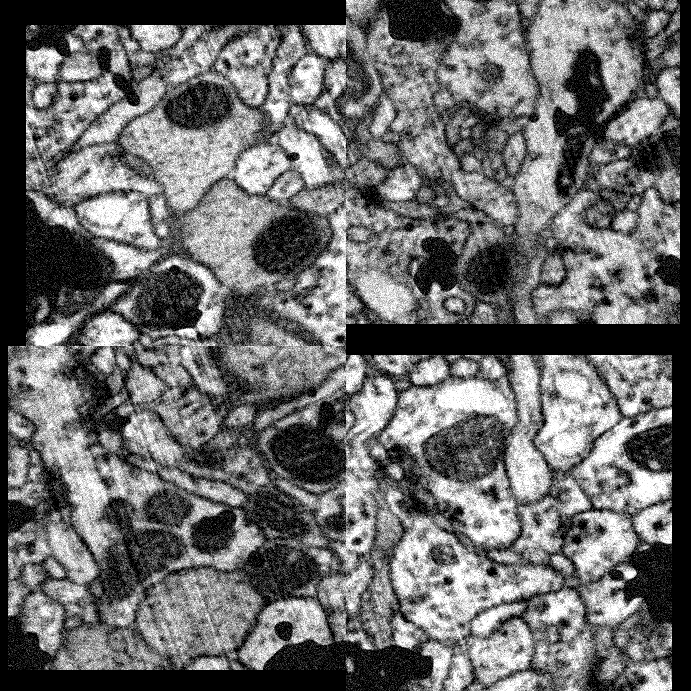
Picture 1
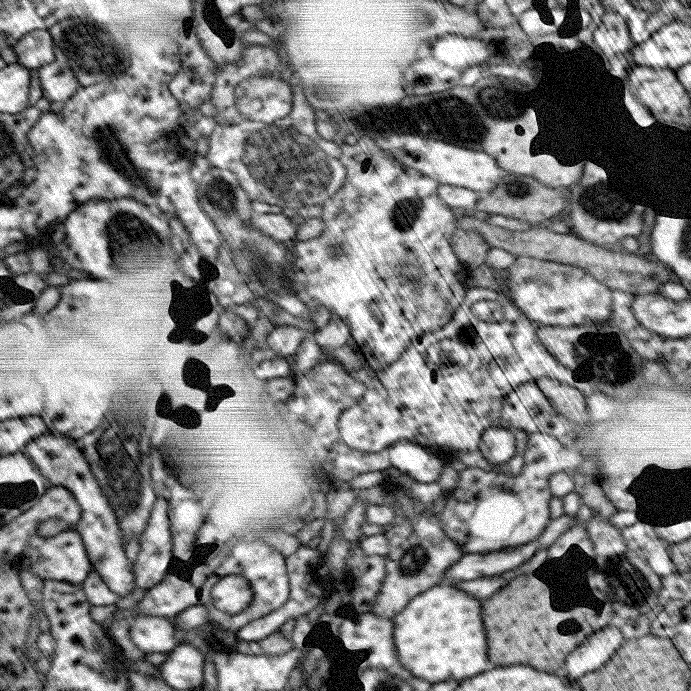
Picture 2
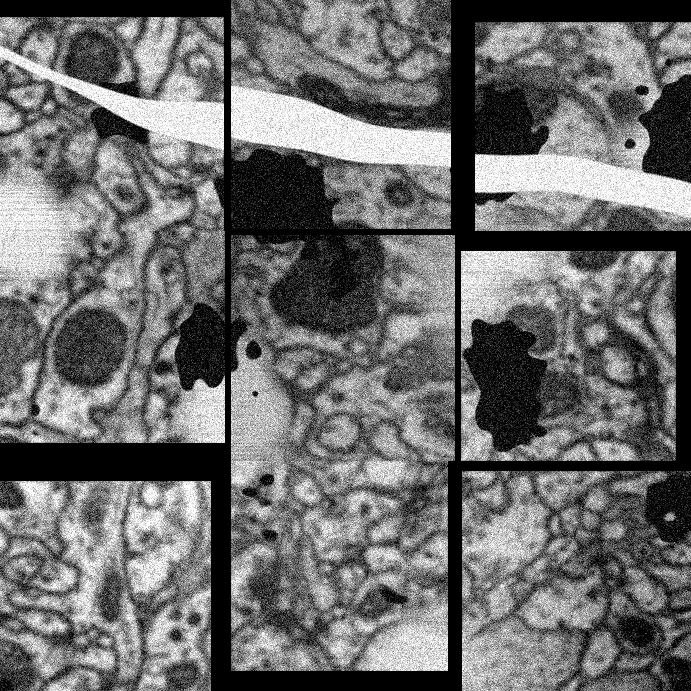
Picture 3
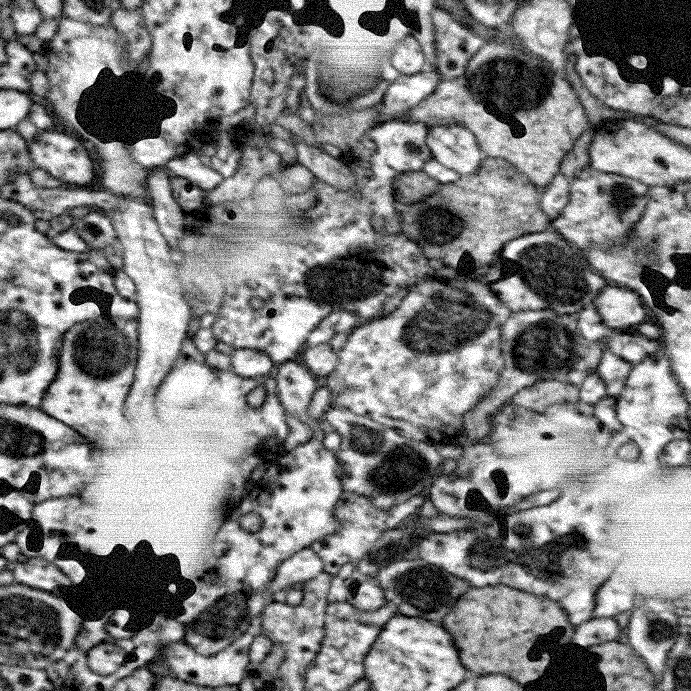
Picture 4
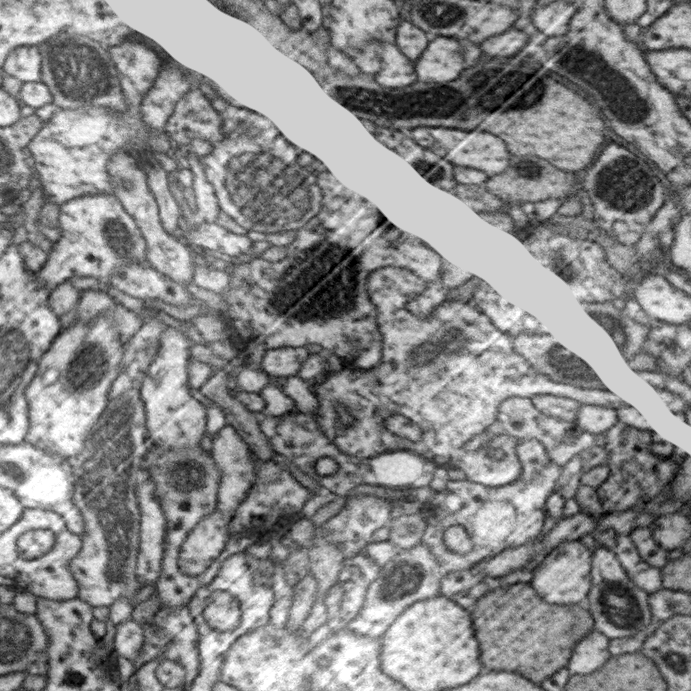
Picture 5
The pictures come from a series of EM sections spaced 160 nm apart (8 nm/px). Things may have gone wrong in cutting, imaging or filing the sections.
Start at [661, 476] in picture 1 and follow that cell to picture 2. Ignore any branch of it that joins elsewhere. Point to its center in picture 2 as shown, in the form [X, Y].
[61, 464]

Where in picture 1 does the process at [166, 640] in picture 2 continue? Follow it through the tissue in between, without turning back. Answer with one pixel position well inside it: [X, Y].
[645, 635]

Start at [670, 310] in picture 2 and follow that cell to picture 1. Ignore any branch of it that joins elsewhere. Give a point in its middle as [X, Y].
[109, 336]

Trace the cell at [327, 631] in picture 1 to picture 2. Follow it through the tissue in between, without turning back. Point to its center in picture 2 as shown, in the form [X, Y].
[439, 636]

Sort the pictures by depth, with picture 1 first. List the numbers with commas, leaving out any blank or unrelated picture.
1, 4, 3, 5, 2

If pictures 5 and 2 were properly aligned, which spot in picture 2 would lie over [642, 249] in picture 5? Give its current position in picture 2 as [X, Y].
[628, 266]

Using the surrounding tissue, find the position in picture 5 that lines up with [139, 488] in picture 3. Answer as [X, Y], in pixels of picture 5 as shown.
[148, 463]

